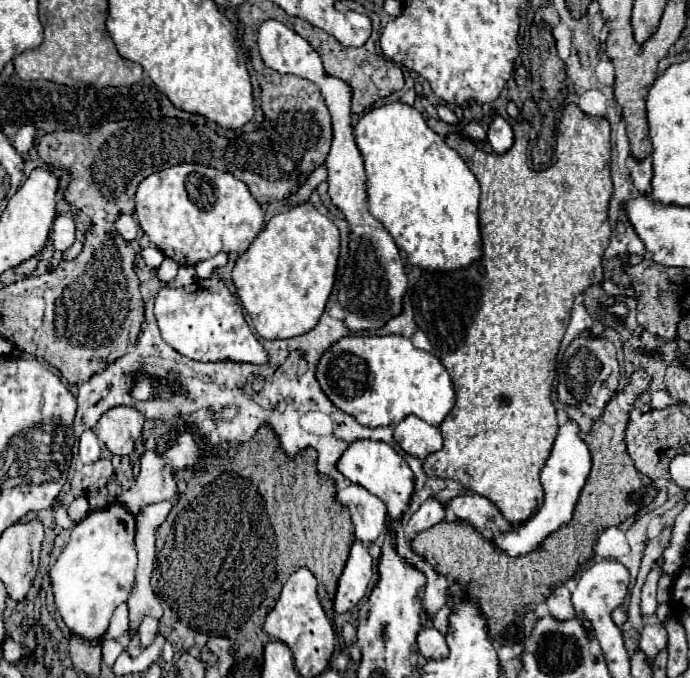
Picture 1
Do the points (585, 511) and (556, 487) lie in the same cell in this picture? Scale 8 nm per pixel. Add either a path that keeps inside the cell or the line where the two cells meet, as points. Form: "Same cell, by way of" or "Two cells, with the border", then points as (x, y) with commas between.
Two cells, with the border (540, 545), (551, 533), (563, 528), (563, 525), (569, 523), (573, 518), (577, 501), (589, 478), (592, 467), (591, 452), (585, 441)

